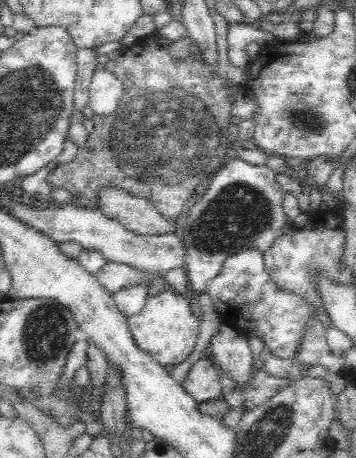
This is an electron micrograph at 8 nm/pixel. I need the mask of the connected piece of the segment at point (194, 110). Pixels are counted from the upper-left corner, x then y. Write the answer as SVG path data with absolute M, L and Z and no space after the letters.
M153 33L137 41L133 47L122 49L116 60L101 65L123 84L119 107L109 116L94 115L94 130L78 149L75 159L57 167L47 177L47 183L52 189L70 192L77 203L89 206L97 205L100 192L105 188L119 189L146 200L166 219L184 219L187 212L183 212L181 207L187 205L185 201L194 195L195 187L221 167L211 163L221 163L223 155L232 151L229 144L238 140L241 119L231 115L224 81L216 71L205 67L198 48L192 45L189 57L176 61L167 52L172 42Z

